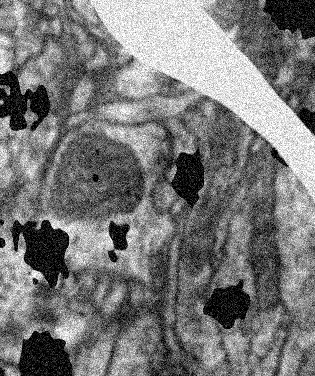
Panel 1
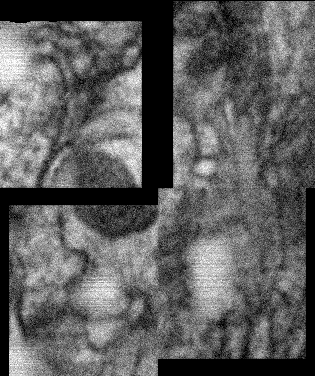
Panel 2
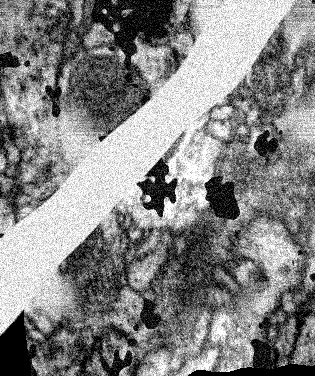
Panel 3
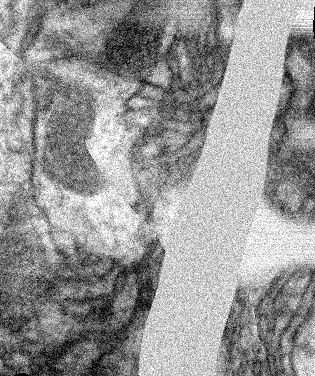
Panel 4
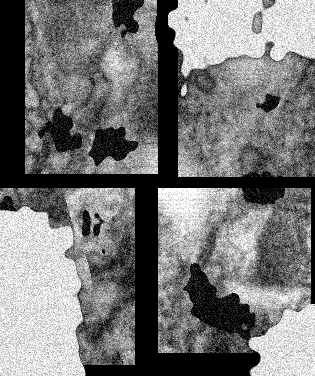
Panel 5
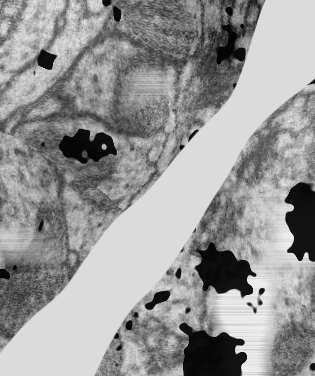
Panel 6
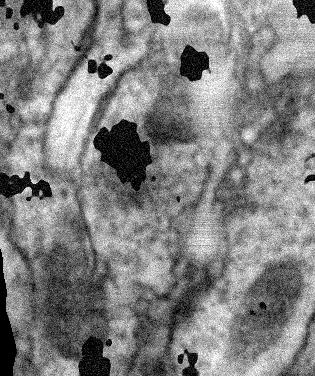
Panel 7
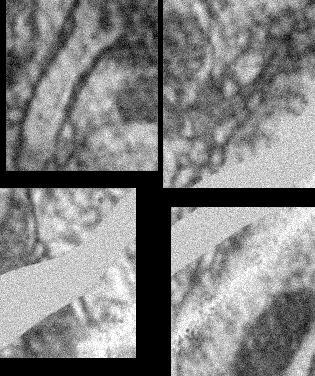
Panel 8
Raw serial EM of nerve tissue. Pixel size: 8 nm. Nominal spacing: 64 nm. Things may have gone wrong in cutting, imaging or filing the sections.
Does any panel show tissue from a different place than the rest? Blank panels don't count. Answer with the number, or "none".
none

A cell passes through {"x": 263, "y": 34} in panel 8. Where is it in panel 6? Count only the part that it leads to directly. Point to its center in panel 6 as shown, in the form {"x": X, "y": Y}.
{"x": 241, "y": 5}

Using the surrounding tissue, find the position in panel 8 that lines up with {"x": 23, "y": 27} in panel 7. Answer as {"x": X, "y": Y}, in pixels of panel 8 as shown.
{"x": 10, "y": 12}

